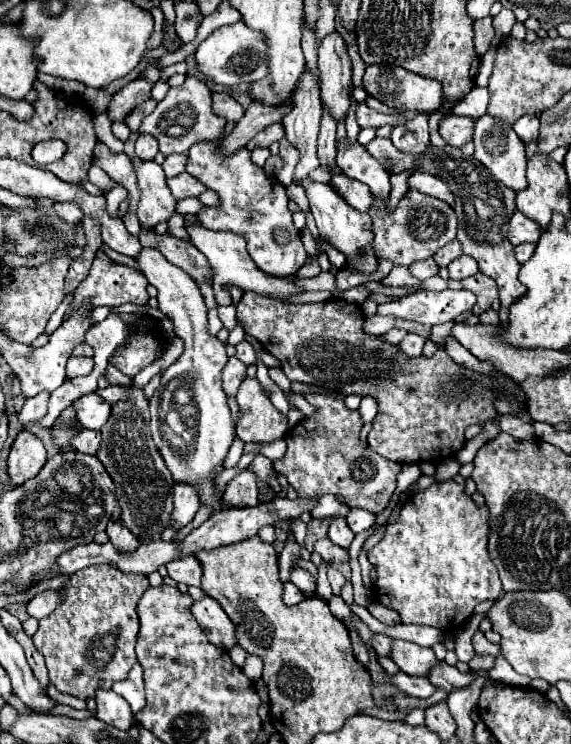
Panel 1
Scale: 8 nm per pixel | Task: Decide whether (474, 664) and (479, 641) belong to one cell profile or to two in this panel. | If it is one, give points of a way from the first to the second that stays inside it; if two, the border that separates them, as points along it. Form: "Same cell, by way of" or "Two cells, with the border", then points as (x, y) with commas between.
Two cells, with the border (476, 654), (482, 656), (490, 654), (495, 657)

